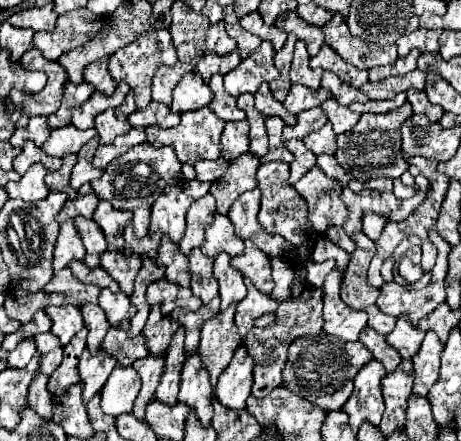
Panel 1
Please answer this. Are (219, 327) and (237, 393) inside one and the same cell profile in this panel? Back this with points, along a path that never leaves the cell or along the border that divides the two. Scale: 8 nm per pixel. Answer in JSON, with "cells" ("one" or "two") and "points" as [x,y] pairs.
{"cells":"two","points":[[213,387],[215,387],[221,371],[224,371],[224,368],[232,361],[232,356],[236,353],[236,350],[243,346]]}

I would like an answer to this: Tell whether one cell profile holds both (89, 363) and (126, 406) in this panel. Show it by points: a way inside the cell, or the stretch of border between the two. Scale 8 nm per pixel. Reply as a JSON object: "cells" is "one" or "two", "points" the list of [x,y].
{"cells":"two","points":[[101,392],[117,363]]}

